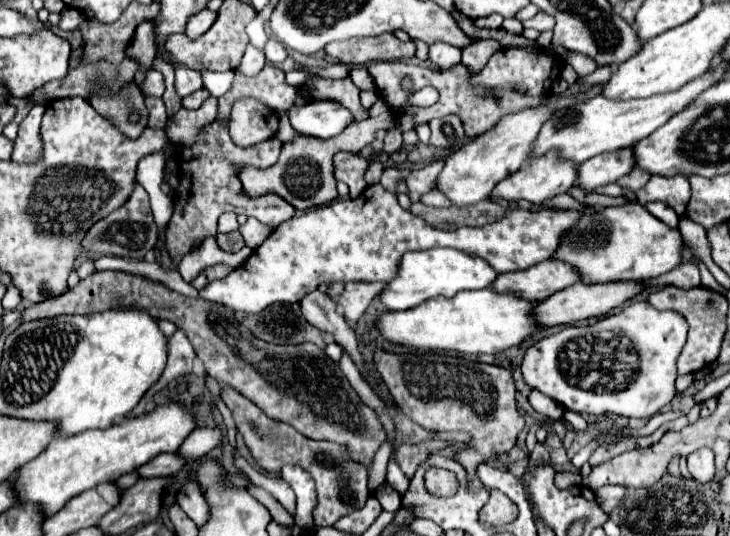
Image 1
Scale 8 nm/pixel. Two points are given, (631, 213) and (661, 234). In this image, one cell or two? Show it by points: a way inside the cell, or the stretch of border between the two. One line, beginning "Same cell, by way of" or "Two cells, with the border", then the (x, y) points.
Same cell, by way of (646, 223)

